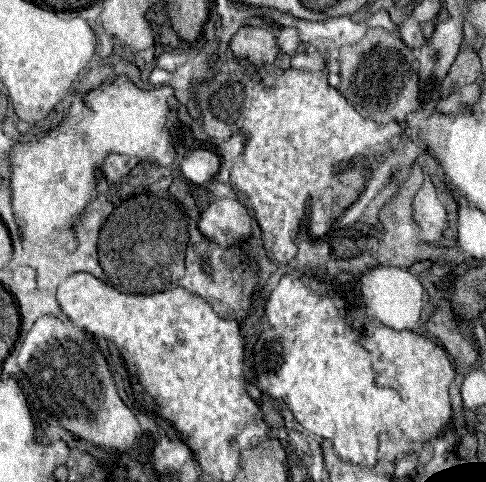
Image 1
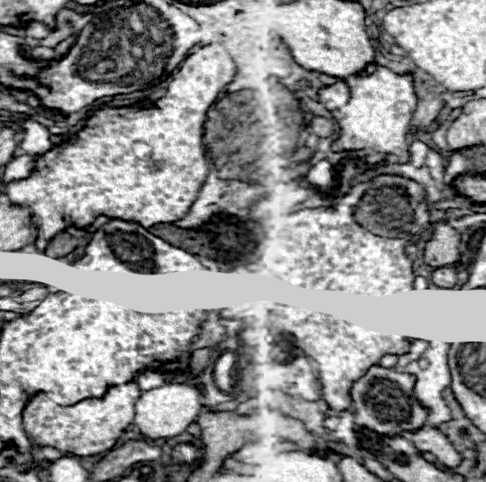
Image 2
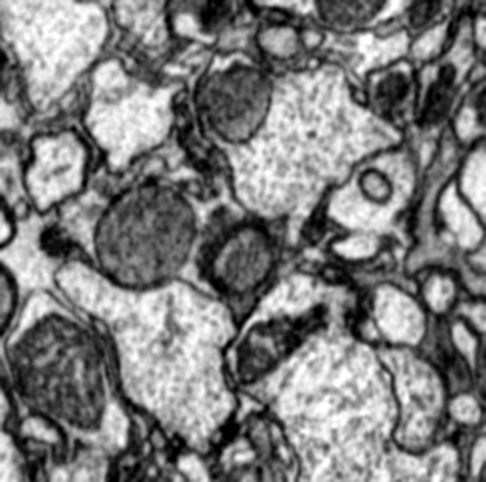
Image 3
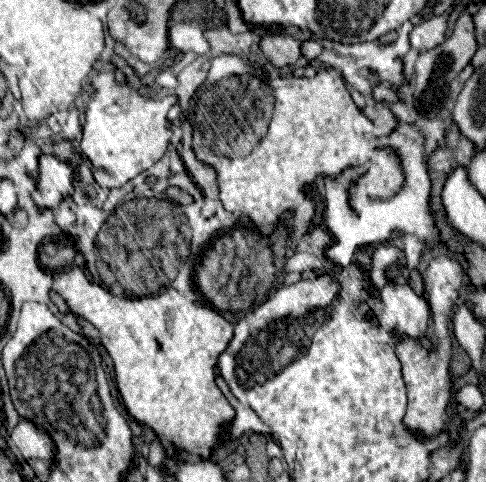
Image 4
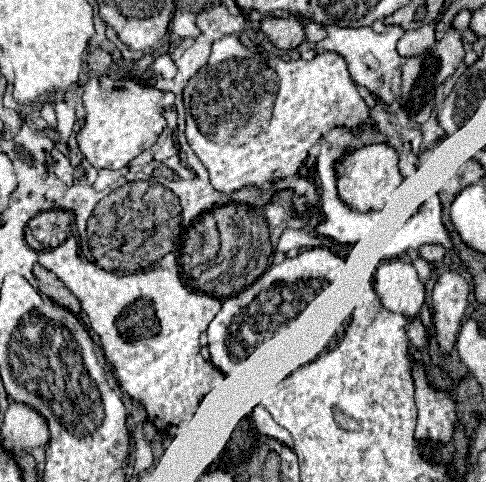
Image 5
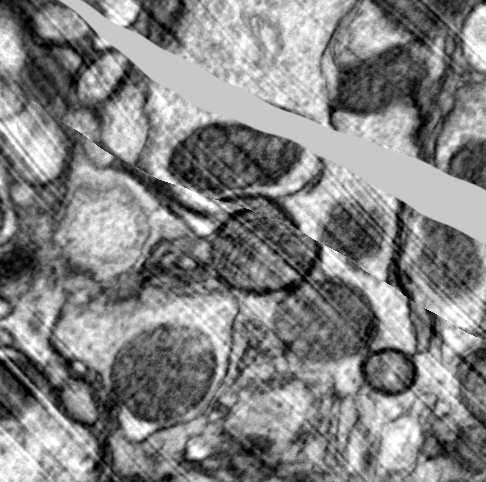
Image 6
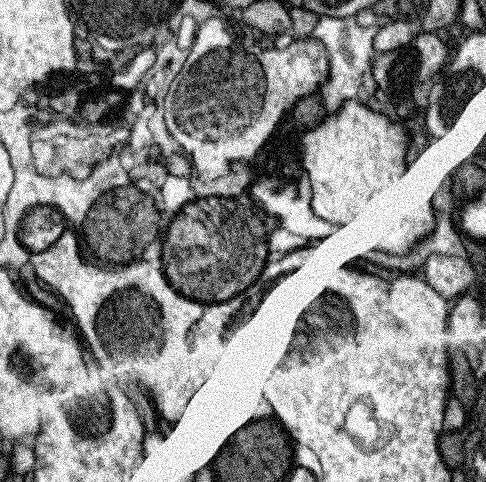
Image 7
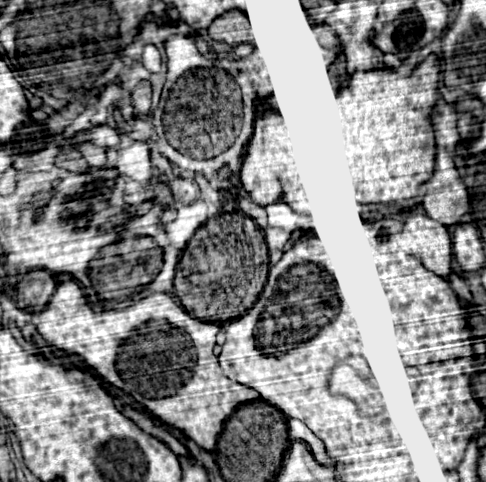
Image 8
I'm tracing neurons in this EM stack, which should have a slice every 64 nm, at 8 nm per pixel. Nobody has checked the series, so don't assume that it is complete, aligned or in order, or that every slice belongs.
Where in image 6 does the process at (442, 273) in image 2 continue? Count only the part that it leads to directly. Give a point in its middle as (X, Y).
(56, 373)

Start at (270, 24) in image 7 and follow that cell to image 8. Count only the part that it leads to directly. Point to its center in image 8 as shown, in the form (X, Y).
(235, 26)

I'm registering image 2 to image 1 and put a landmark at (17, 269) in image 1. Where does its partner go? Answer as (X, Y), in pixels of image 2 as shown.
(247, 7)

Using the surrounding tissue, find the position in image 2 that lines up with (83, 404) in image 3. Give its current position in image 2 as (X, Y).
(87, 72)

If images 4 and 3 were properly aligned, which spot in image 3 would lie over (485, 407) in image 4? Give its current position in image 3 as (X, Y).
(482, 418)

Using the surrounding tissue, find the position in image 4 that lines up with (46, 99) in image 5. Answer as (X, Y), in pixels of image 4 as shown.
(51, 117)

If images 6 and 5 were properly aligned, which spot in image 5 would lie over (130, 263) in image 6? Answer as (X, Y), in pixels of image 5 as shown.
(328, 164)

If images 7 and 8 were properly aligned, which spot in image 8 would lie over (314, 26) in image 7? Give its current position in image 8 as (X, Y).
(324, 14)

